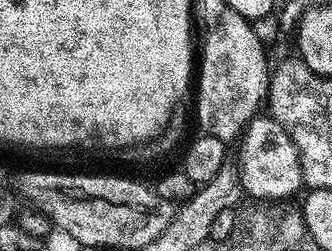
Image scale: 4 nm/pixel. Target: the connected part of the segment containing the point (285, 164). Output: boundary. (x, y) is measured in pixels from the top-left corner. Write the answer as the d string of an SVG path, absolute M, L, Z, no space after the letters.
M257 114L247 124L242 134L240 150L239 185L253 200L283 200L292 198L302 188L300 156L294 142L285 134L283 128L268 114Z

